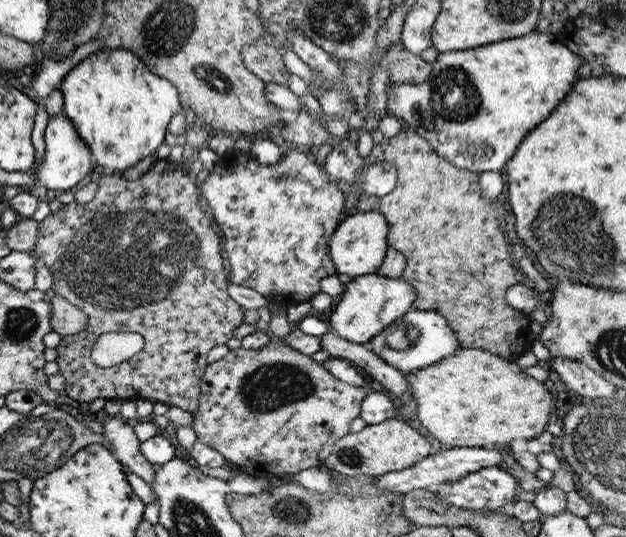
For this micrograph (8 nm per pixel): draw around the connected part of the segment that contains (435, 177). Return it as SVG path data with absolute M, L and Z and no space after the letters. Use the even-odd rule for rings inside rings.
M404 127L397 136L383 137L373 145L370 154L364 158L364 166L379 161L390 162L395 167L395 186L382 197L361 193L356 208L359 211L380 212L387 221L387 244L405 258L405 269L399 277L413 287L416 296L412 302L413 308L441 313L447 326L452 328L461 349L477 348L495 352L497 356L509 361L529 352L534 338L529 330L528 315L510 307L505 300L508 286L530 283L518 270L509 250L510 244L499 229L506 215L501 202L498 199L491 204L486 201L481 196L478 173L458 169L437 156L430 149L429 143L408 127Z

